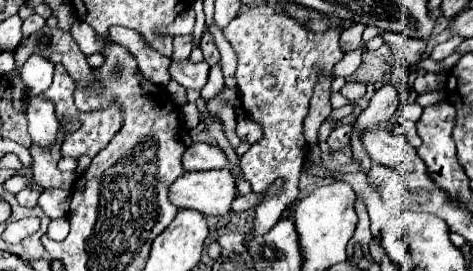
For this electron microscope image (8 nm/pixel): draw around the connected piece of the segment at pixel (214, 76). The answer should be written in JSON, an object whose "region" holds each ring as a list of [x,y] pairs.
{"region":[[[213,66],[211,72],[209,72],[209,80],[207,80],[207,84],[203,86],[203,90],[201,90],[201,96],[203,96],[205,100],[209,100],[209,98],[213,98],[221,88],[223,88],[223,72],[221,72],[221,66]]]}

